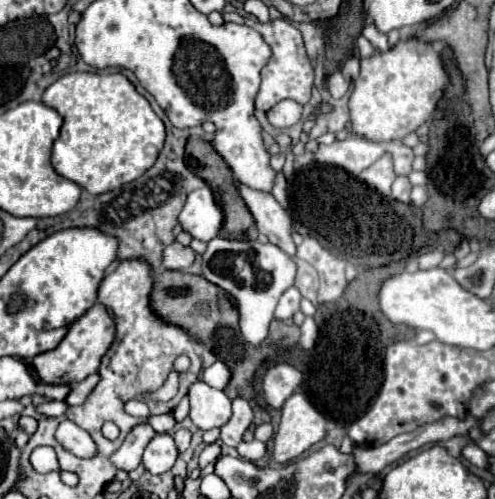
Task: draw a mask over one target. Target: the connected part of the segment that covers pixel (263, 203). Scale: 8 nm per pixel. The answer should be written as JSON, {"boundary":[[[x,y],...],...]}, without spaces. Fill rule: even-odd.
{"boundary":[[[243,184],[239,188],[239,192],[257,222],[257,230],[263,232],[271,244],[279,246],[289,256],[295,256],[297,248],[291,240],[291,234],[293,234],[291,214],[285,212],[271,194],[265,194],[259,190],[249,190]]]}

